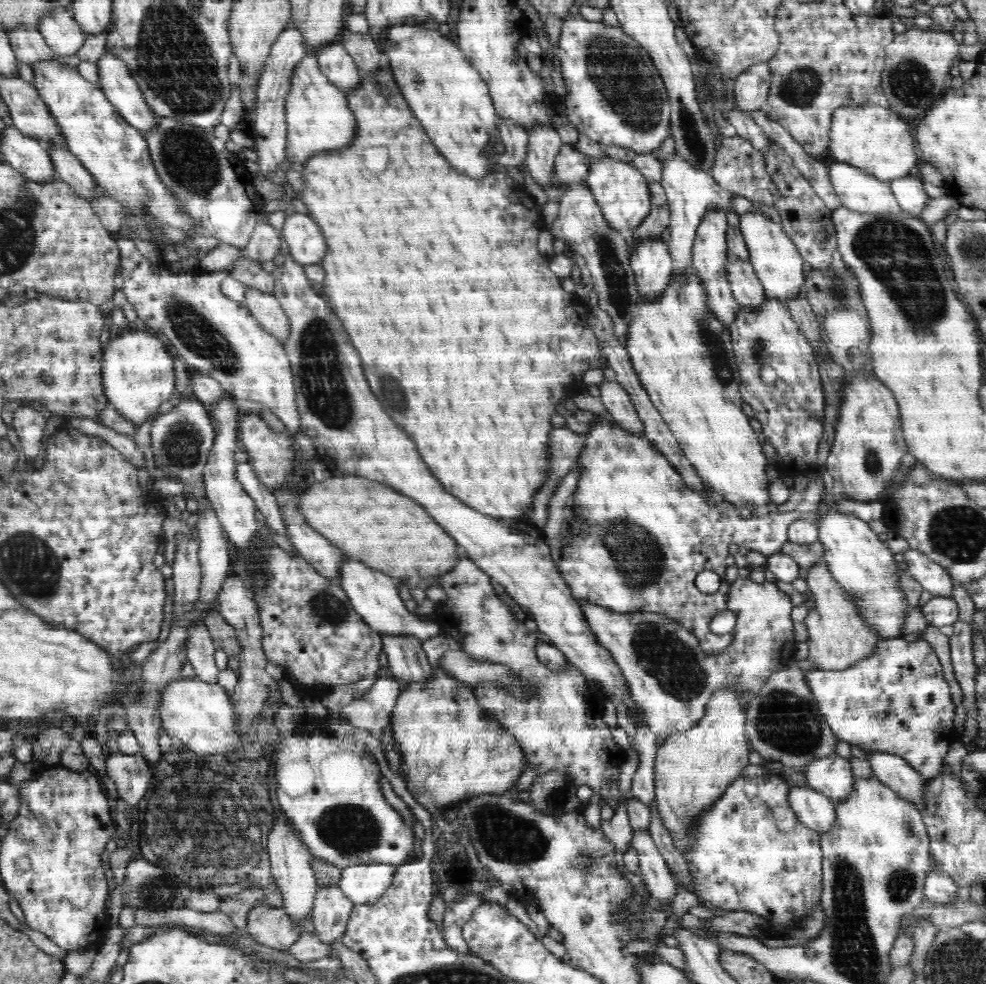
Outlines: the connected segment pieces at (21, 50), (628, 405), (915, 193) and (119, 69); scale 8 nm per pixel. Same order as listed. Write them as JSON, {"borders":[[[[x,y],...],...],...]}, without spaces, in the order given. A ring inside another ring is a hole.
{"borders":[[[[16,27],[7,31],[12,50],[18,61],[33,65],[57,60],[55,52],[46,44],[37,27]]],[[[603,381],[598,388],[599,398],[604,408],[612,414],[613,420],[632,435],[643,437],[645,430],[628,392],[617,381]]],[[[916,174],[890,181],[890,189],[900,208],[913,217],[919,217],[928,202],[929,196],[924,191],[923,183]]],[[[105,52],[96,66],[100,88],[124,121],[140,132],[156,128],[159,118],[148,107],[144,93],[128,71],[126,62]]]]}

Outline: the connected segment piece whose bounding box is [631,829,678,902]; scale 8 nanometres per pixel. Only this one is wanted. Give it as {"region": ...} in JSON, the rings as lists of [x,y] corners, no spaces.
{"region":[[[633,830],[631,845],[636,849],[640,860],[640,869],[643,884],[649,894],[666,902],[672,902],[676,896],[676,878],[667,866],[665,858],[660,854],[649,830]]]}

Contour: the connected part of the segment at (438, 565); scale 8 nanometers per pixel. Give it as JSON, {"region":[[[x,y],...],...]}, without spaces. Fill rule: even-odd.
{"region":[[[352,474],[334,476],[322,482],[315,482],[298,497],[298,509],[304,515],[306,523],[326,537],[331,543],[342,548],[346,557],[360,560],[373,570],[379,570],[397,580],[410,579],[422,583],[437,583],[440,576],[448,574],[462,555],[459,544],[442,526],[434,522],[422,506],[418,506],[412,498],[370,480]]]}

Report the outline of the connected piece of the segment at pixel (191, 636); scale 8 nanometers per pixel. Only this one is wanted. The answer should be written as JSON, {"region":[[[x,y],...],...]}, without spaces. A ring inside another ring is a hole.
{"region":[[[190,622],[187,628],[186,657],[204,682],[216,683],[219,668],[215,662],[214,642],[203,622]]]}

